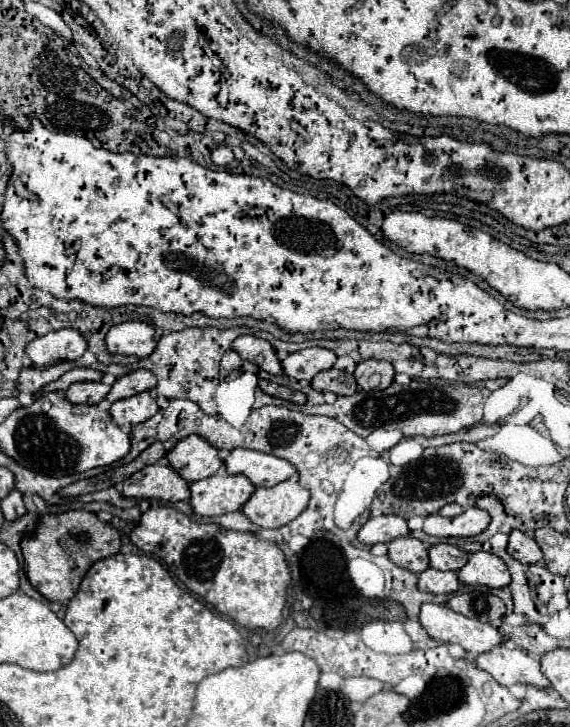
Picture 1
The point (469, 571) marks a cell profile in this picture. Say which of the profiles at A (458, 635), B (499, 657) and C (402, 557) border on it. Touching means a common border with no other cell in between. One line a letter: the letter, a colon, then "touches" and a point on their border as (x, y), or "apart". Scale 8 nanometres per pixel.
A: apart
B: apart
C: apart

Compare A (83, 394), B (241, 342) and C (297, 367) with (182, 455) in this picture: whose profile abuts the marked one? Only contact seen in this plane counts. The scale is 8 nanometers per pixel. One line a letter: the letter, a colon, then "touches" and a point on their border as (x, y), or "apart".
A: apart
B: apart
C: apart

